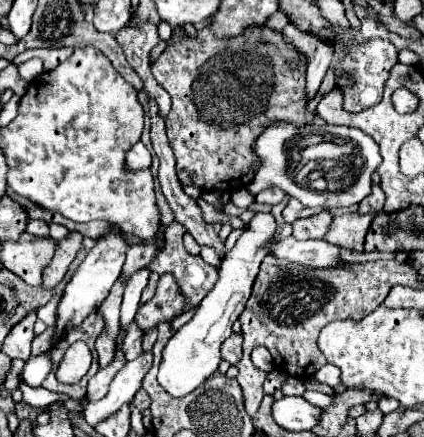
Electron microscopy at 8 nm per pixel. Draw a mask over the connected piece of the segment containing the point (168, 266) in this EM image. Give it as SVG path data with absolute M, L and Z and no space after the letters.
M172 223L170 227L166 227L164 231L164 247L160 251L160 255L156 255L156 259L150 263L150 271L156 271L158 275L174 275L180 293L184 295L184 311L190 311L194 307L198 307L198 303L204 299L204 295L214 287L214 283L218 281L218 271L210 265L206 265L202 261L202 257L194 257L190 255L184 245L182 245L182 235L186 233L186 229L180 223Z

